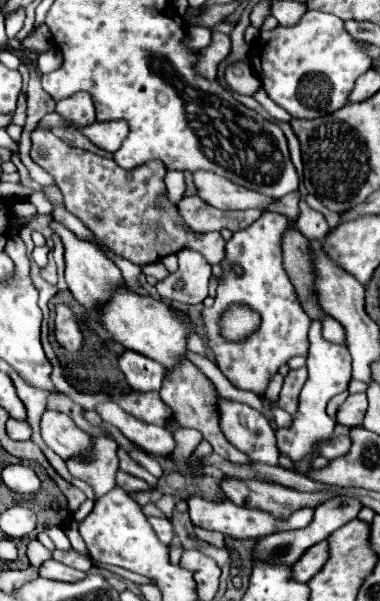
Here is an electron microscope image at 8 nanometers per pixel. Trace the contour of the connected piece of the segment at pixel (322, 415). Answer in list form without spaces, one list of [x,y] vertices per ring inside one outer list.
[[[320,322],[311,323],[308,340],[310,342],[309,354],[306,360],[308,378],[303,390],[301,390],[301,396],[299,396],[299,412],[295,414],[291,428],[279,428],[277,430],[279,450],[283,454],[287,454],[293,462],[307,456],[315,448],[317,442],[327,440],[331,436],[331,432],[335,428],[335,422],[325,412],[327,400],[333,398],[335,394],[347,390],[347,384],[351,380],[351,356],[349,356],[347,348],[323,340]]]

